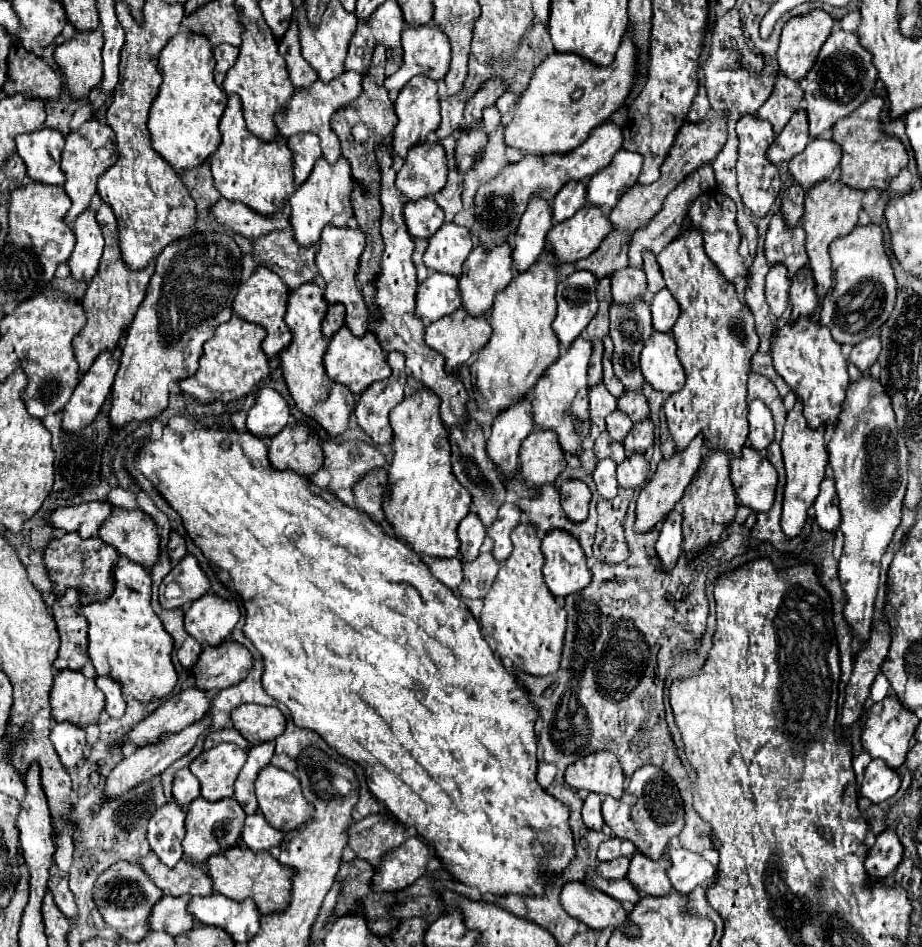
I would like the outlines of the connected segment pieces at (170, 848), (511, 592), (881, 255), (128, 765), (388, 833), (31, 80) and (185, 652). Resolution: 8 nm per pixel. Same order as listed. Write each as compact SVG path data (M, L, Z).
M174 801L158 807L158 811L152 815L148 823L148 843L164 865L174 867L182 859L184 835L186 825L182 807Z
M520 523L512 533L512 543L512 555L502 563L490 593L484 597L480 625L496 641L496 653L502 659L510 659L528 675L552 675L560 669L568 615L544 583L542 541L534 525Z
M872 223L864 227L854 227L848 235L836 237L832 241L830 257L834 285L822 299L820 325L826 325L838 343L854 345L850 353L850 363L854 363L862 373L866 373L880 355L880 337L874 333L880 331L882 323L890 317L896 303L896 279L894 269L890 265L890 257L884 249L882 229Z
M204 717L204 719L200 719L200 721L192 723L192 725L188 725L188 727L182 729L180 733L170 733L170 735L166 735L166 737L160 737L158 743L144 745L144 747L136 749L134 753L130 753L128 757L124 757L124 759L116 765L116 769L108 775L106 791L104 791L106 797L120 797L126 789L132 789L134 785L138 785L138 783L142 783L142 781L154 777L154 775L160 775L160 773L162 773L164 769L168 769L174 761L178 761L180 757L184 757L184 755L196 745L198 737L210 733L210 729L212 729L212 717Z
M368 815L360 821L356 821L350 827L350 849L356 853L356 857L366 859L374 867L382 863L382 859L398 849L406 841L406 829L392 817L384 815Z
M18 41L12 43L8 53L10 77L4 85L6 95L22 93L24 97L54 99L62 93L62 79L40 57L26 51Z
M190 637L190 639L186 639L186 641L182 643L182 647L178 649L178 659L180 659L182 667L192 669L192 667L196 665L196 661L198 661L200 653L202 653L200 643L198 643L194 637Z

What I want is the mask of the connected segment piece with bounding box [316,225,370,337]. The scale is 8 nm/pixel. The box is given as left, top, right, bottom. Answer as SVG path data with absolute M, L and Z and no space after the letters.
M326 227L322 231L320 249L316 255L316 265L320 275L326 281L326 301L328 303L342 303L346 307L346 325L356 337L362 337L368 331L368 307L362 299L360 289L356 287L356 273L358 273L358 261L360 255L366 249L366 235L360 229L340 229L340 227Z

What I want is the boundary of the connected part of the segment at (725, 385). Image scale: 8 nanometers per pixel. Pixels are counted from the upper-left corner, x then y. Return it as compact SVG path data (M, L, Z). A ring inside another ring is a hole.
M686 229L678 235L658 257L660 271L664 275L668 291L680 303L680 317L672 327L672 335L678 345L680 363L686 369L686 385L682 391L672 393L664 403L664 413L676 449L684 449L700 431L712 449L726 449L736 455L748 439L748 403L746 403L746 381L752 355L758 351L758 335L754 329L754 317L746 305L740 303L734 287L718 275L716 265L704 253L702 233L698 229Z

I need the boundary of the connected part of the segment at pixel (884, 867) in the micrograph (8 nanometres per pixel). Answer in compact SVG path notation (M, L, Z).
M886 829L876 837L874 847L866 857L866 871L870 879L886 879L902 861L904 847L898 841L896 829Z

